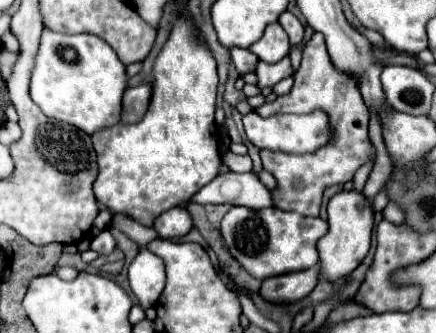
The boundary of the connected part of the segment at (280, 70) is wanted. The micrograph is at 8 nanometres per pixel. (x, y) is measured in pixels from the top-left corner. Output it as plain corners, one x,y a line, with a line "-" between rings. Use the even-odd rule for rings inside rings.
282,58
276,64
266,64
266,62
258,62
256,66
256,76
258,76
258,86
266,88
266,86
274,86
280,80
292,76
292,66
290,66
290,58

